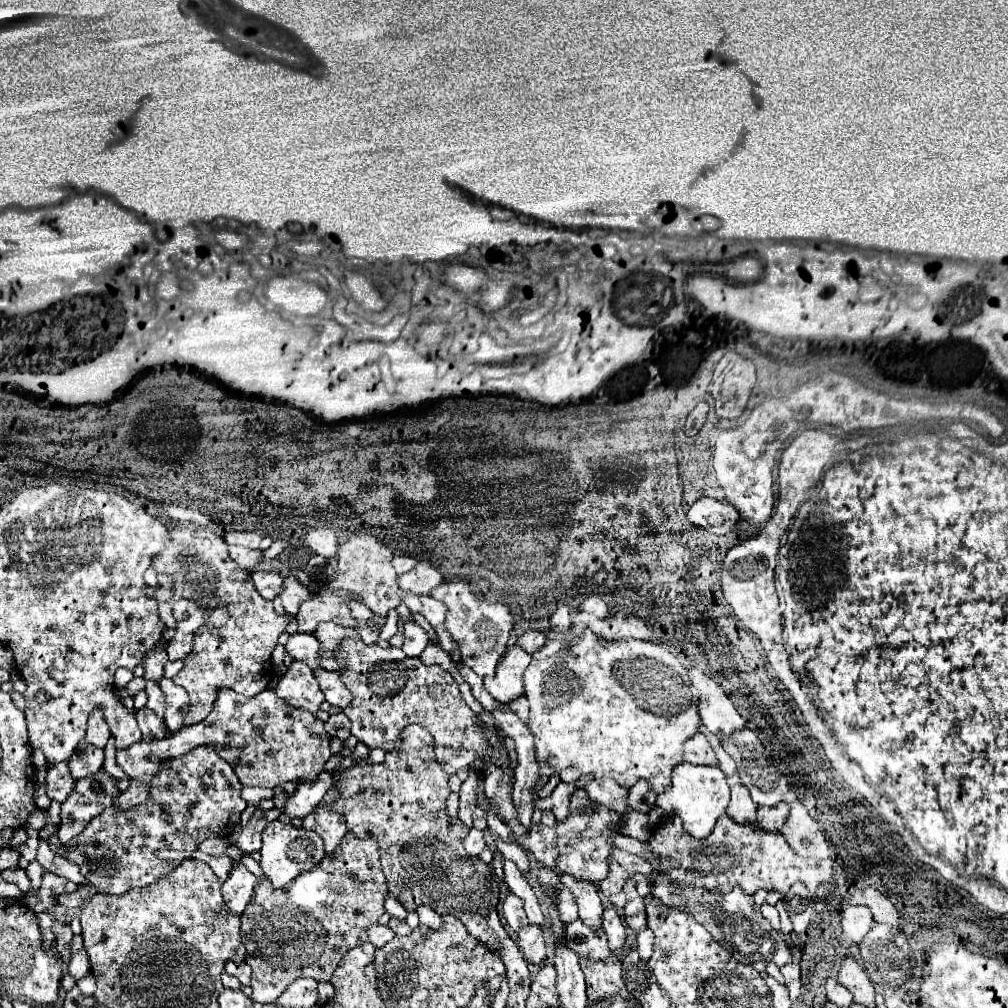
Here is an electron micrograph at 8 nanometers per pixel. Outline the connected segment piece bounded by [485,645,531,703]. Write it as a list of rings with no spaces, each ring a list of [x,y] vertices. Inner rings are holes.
[[[509,647],[507,655],[501,659],[495,677],[485,677],[485,689],[503,703],[509,703],[523,695],[523,673],[531,663],[531,655],[521,647]]]

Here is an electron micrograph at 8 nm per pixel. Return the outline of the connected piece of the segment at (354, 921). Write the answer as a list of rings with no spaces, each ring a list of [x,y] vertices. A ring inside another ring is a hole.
[[[347,833],[341,849],[335,857],[325,857],[315,869],[301,873],[283,889],[273,889],[269,881],[259,881],[255,885],[255,895],[241,915],[241,935],[247,949],[245,963],[251,965],[251,999],[257,1003],[273,1003],[277,997],[299,977],[311,977],[315,981],[329,981],[333,971],[345,953],[361,943],[365,943],[367,927],[377,923],[385,913],[387,879],[379,863],[379,851],[375,841],[363,841]]]

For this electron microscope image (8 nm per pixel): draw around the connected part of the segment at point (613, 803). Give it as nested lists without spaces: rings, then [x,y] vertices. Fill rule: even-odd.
[[[607,779],[607,783],[587,783],[583,789],[587,791],[591,801],[597,801],[599,805],[603,805],[611,811],[617,811],[617,813],[627,811],[629,789],[621,787],[617,781]]]

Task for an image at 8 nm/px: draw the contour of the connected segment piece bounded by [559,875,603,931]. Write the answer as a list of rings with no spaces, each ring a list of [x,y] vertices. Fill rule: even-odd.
[[[561,875],[559,879],[573,893],[577,907],[579,907],[579,919],[593,931],[601,931],[603,929],[603,917],[601,917],[603,903],[601,903],[597,887],[589,881],[581,881],[573,875]]]

